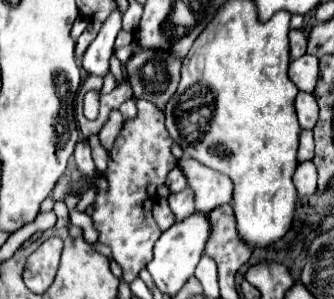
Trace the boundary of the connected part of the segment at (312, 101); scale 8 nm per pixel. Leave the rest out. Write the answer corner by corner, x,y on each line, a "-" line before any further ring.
298,92
296,96
296,112
302,128
314,128
318,122
318,104
314,94

